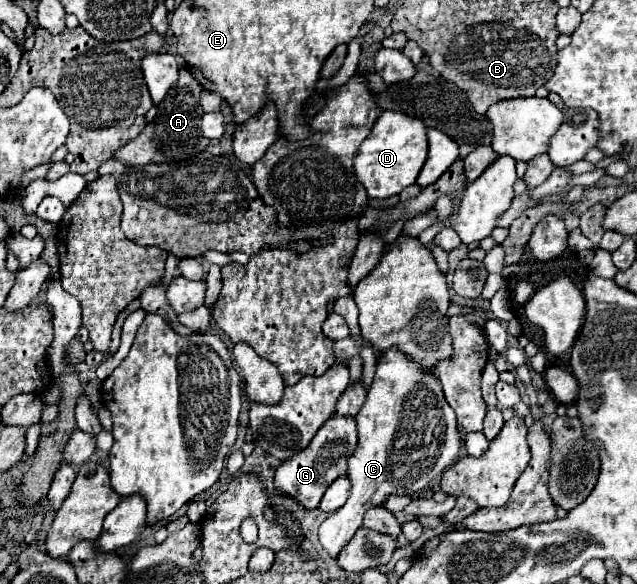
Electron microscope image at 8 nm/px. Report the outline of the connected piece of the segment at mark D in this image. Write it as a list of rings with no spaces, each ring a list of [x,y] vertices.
[[[383,111],[375,121],[369,137],[361,143],[353,167],[359,183],[373,199],[387,199],[399,195],[405,187],[417,181],[417,175],[427,159],[427,127],[421,119],[409,117],[399,111]]]

